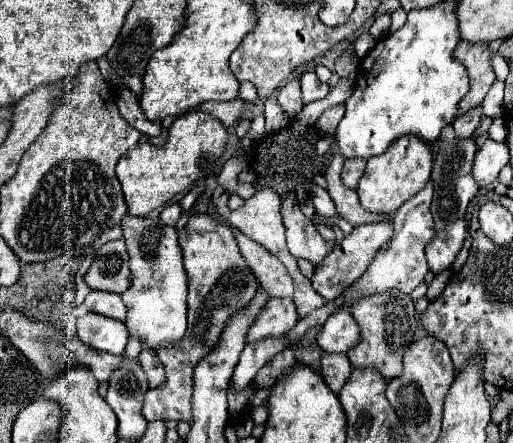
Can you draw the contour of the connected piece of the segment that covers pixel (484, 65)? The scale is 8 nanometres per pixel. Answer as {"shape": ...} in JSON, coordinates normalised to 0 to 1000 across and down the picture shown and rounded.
{"shape":[[[897,93],[889,106],[889,133],[912,156],[916,169],[916,205],[897,233],[897,260],[912,246],[940,233],[951,201],[963,187],[963,160],[955,147],[955,111],[951,97],[908,97]]]}

